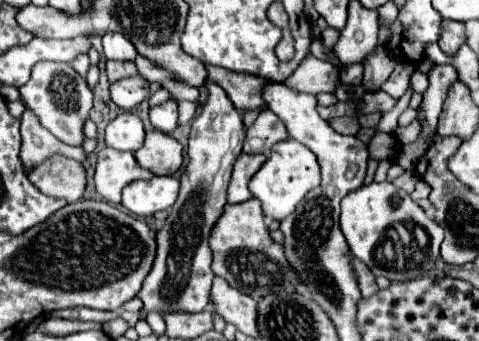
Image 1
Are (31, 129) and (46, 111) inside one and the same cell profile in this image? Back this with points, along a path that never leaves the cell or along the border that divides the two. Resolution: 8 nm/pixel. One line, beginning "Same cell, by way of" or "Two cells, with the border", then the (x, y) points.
Two cells, with the border (25, 110), (32, 110), (32, 113), (35, 113), (38, 121), (40, 121), (40, 125), (48, 129), (56, 139), (63, 141), (66, 145), (81, 146)

